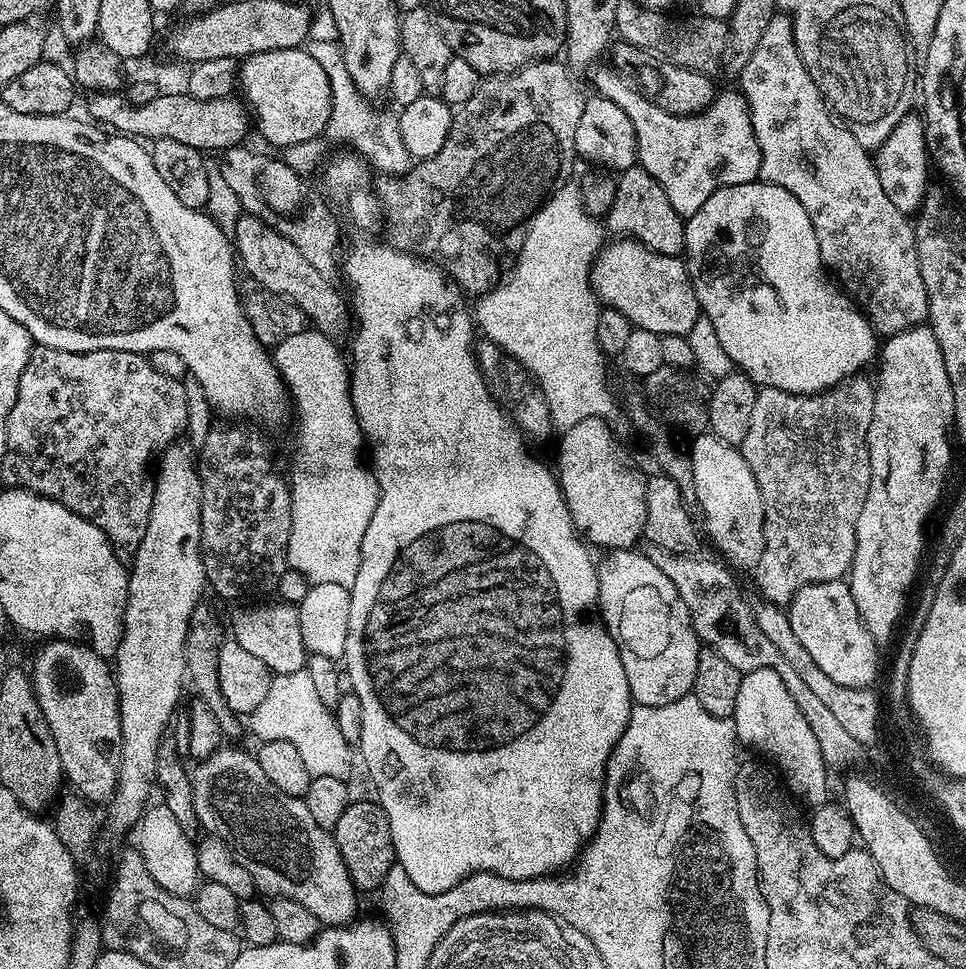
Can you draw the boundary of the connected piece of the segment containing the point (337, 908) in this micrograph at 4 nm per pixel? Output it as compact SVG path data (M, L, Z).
M221 746L206 759L199 761L191 769L194 810L201 829L209 836L215 836L225 843L237 862L250 872L255 887L262 893L269 892L269 897L282 896L302 902L310 914L324 926L351 924L357 919L356 895L358 889L353 884L342 862L342 854L336 845L335 835L329 829L318 826L310 814L310 806L299 796L282 794L278 786L266 778L262 766L258 766L251 751L243 752L240 748Z

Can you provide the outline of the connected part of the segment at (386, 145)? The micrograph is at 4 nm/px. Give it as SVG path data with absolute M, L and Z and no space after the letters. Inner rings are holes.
M329 42L322 53L322 70L334 82L344 83L344 88L337 87L332 94L332 119L330 121L330 136L336 140L345 140L349 149L355 150L368 161L377 173L384 173L387 177L403 176L414 161L406 150L406 142L402 142L399 123L395 119L387 120L378 109L372 108L373 101L364 97L358 86L350 80L350 70L346 70L346 62L340 53L339 43Z

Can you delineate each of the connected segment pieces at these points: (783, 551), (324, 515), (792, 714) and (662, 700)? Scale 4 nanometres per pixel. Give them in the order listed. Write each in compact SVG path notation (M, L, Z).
M864 374L849 376L841 384L833 384L829 391L815 392L813 396L777 388L757 391L750 430L746 430L746 438L738 447L758 482L764 503L764 549L754 575L765 601L787 606L802 586L849 575L856 553L858 514L862 514L870 490L868 435L875 397L873 381Z
M303 328L276 345L272 353L289 391L294 420L296 416L296 446L290 475L292 510L290 540L287 542L288 566L298 570L311 583L334 583L351 589L361 565L362 540L377 509L380 487L365 457L362 458L364 439L354 414L350 368L336 346L333 339L319 330Z
M763 668L743 673L731 719L736 726L737 741L765 752L773 760L771 763L778 769L787 791L801 805L808 804L807 807L813 809L829 803L826 788L829 766L822 758L818 738L814 738L814 730L810 730L810 722L802 716L798 702L794 702L790 690L786 690L786 682L782 682L774 670Z
M618 548L598 564L598 612L614 638L636 704L666 706L689 695L702 649L674 582L638 550Z

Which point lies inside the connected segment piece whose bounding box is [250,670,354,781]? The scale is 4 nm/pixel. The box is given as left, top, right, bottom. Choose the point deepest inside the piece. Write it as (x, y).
(291, 711)

